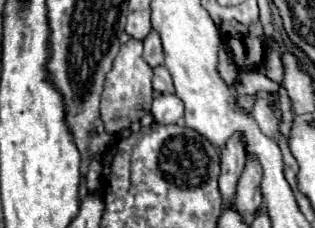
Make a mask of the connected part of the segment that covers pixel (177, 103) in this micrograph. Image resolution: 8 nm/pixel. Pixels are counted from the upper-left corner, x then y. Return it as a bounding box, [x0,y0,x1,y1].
[152,95,184,125]

